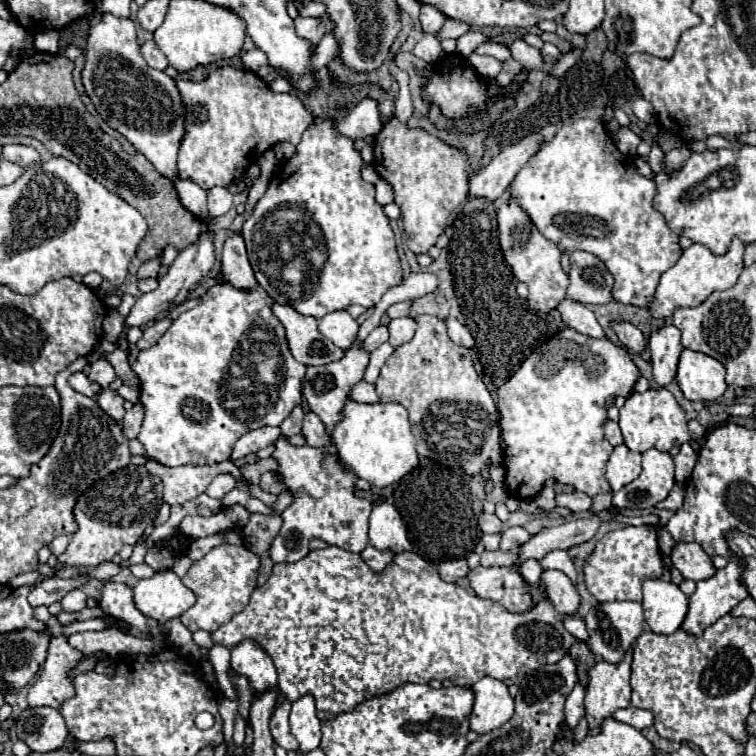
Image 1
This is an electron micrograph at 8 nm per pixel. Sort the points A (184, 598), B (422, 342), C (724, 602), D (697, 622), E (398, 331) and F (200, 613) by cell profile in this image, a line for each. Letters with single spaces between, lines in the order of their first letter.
A
B
C D
E
F

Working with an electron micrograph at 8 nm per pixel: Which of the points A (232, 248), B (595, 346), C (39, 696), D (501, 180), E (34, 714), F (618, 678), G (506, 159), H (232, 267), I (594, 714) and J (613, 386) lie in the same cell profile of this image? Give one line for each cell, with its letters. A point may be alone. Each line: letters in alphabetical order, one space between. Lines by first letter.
A H
B J
C
D G
E
F I

